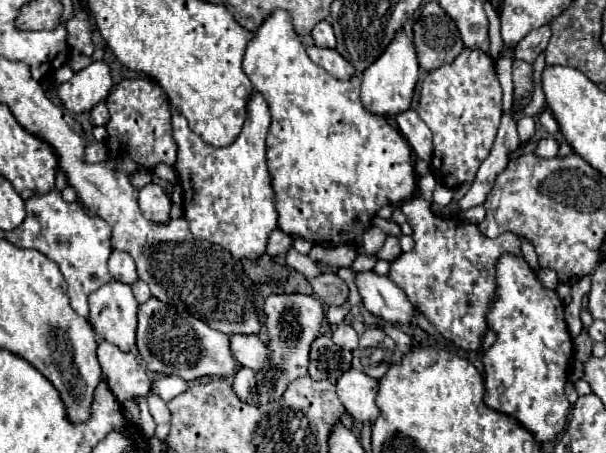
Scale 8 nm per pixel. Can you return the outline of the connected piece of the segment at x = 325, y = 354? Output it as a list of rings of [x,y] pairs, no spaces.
[[[317,336],[311,342],[309,376],[313,380],[335,382],[349,368],[351,368],[351,352],[335,346],[329,336]]]

